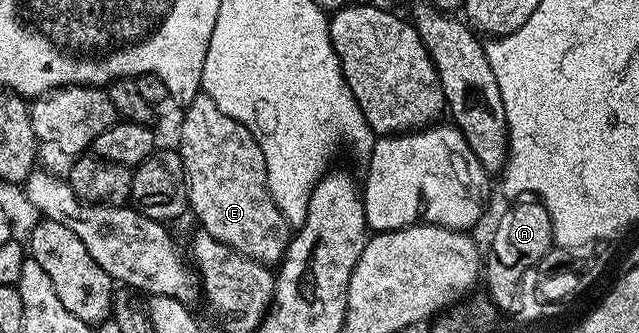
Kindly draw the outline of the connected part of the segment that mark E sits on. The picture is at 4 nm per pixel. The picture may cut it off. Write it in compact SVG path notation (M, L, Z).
M203 93L196 95L194 101L187 103L183 111L184 120L180 123L180 144L178 144L178 150L182 158L184 158L184 173L188 177L188 205L191 214L196 214L196 219L200 222L197 224L203 230L210 232L216 239L221 239L228 247L233 247L238 253L242 253L254 261L265 265L279 264L288 248L290 228L286 217L282 217L278 205L274 205L274 201L270 197L270 189L266 181L266 157L262 157L262 149L258 145L258 141L250 133L250 129L246 129L246 125L234 121L234 117L226 117L226 113L222 113L222 109L218 109L218 105L214 105L214 101L210 101L210 97Z

